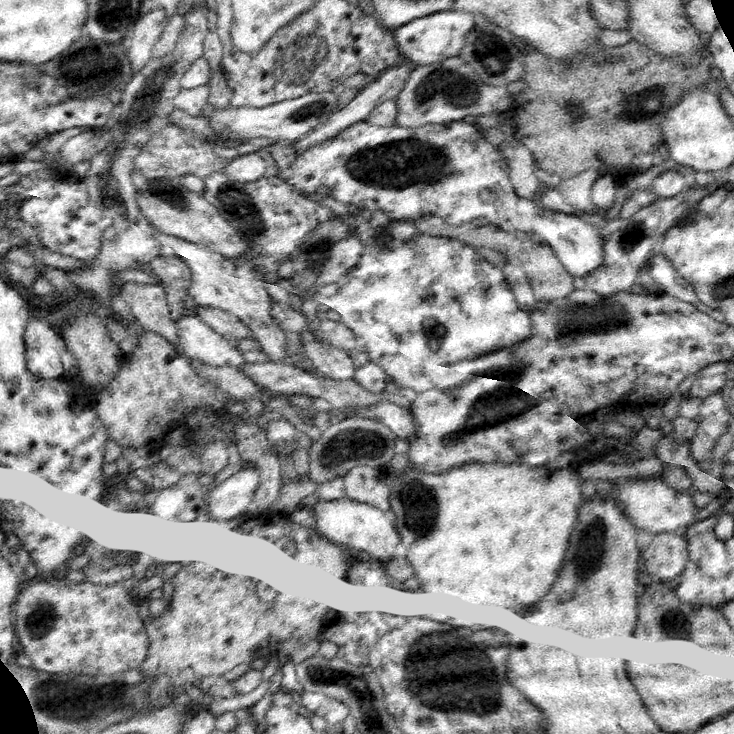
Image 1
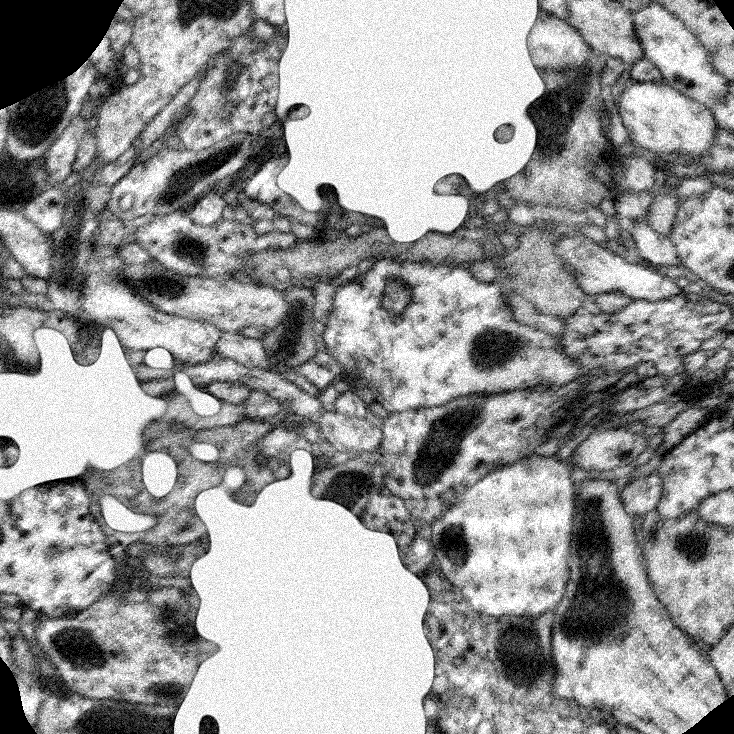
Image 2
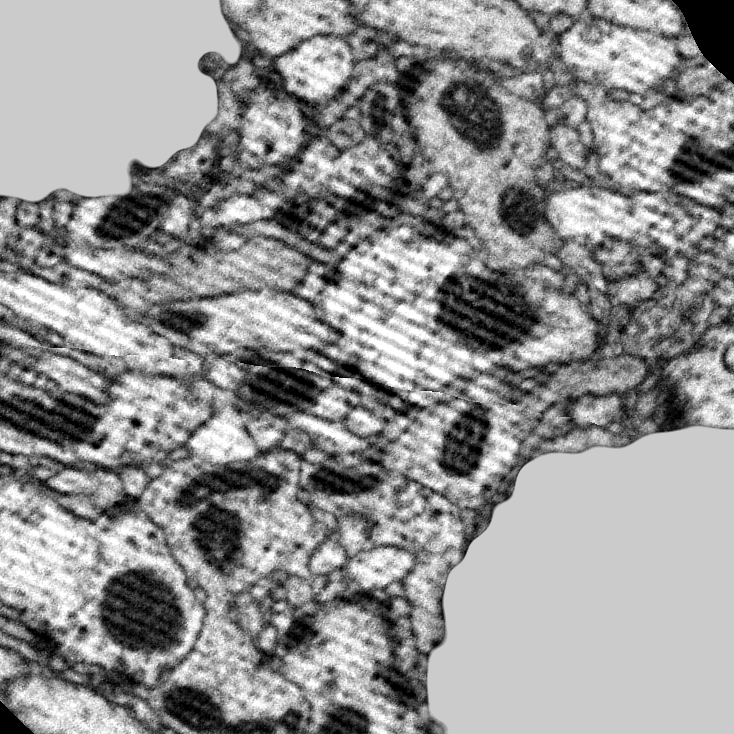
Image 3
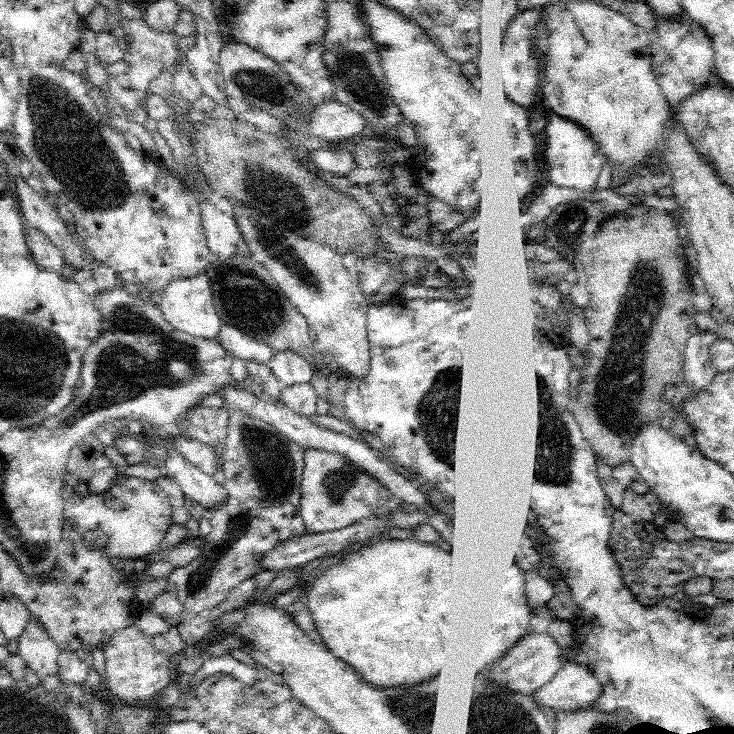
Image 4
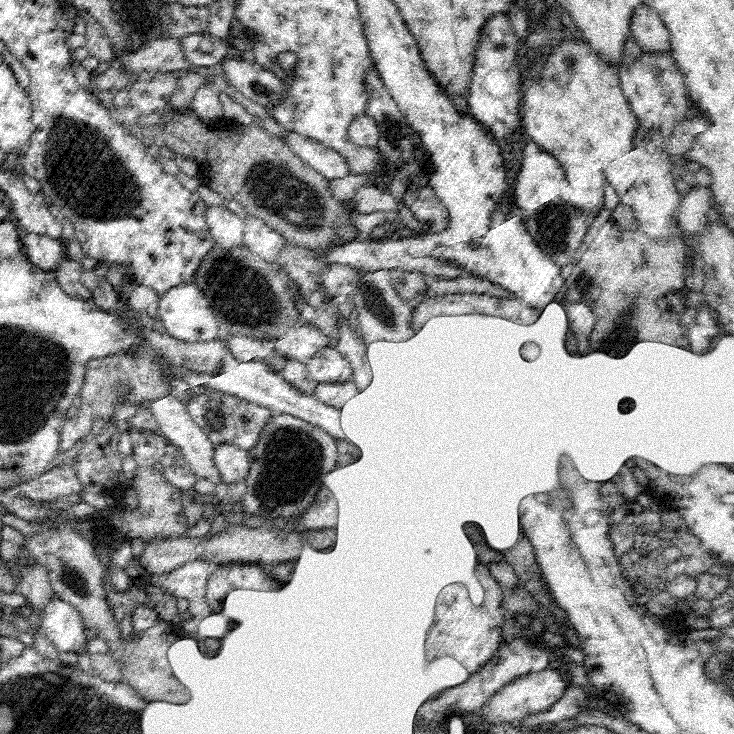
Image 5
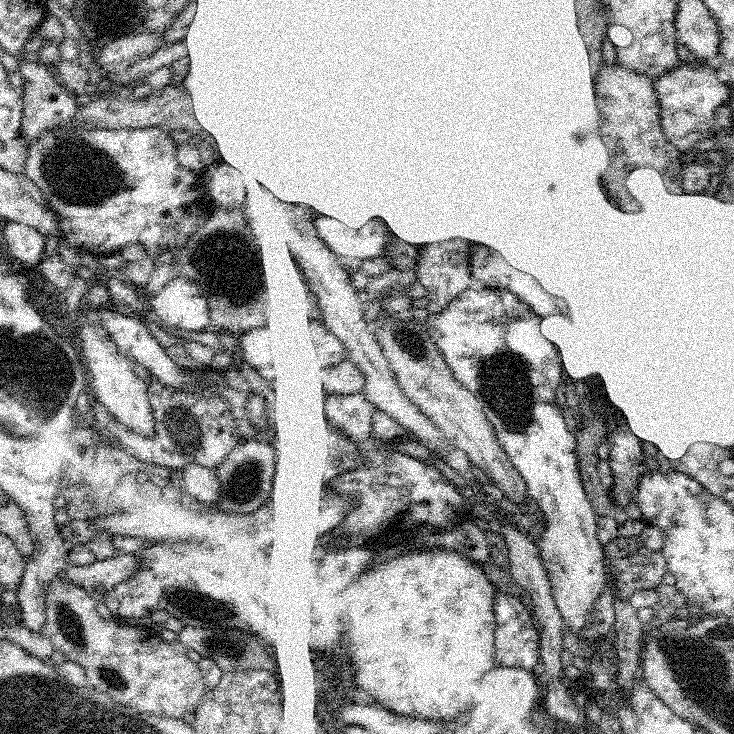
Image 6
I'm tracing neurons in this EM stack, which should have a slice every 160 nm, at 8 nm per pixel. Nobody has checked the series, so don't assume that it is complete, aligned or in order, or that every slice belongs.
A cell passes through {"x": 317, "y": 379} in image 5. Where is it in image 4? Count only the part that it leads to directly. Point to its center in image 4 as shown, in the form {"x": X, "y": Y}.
{"x": 289, "y": 368}

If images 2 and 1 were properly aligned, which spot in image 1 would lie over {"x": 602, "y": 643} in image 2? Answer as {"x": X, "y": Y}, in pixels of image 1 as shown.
{"x": 562, "y": 697}

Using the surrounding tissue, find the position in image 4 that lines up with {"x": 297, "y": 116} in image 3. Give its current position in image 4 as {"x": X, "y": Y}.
{"x": 524, "y": 155}

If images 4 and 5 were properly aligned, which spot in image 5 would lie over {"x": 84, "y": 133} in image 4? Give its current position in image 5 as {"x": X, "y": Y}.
{"x": 94, "y": 154}

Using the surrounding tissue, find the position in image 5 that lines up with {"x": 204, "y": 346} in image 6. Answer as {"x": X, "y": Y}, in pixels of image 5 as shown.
{"x": 208, "y": 353}

